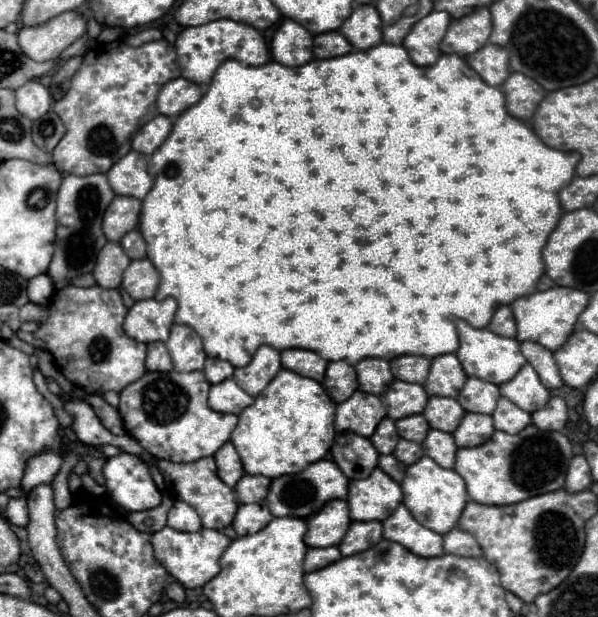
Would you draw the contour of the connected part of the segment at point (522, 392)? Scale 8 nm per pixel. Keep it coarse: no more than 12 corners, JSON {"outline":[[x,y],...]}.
{"outline":[[531,364],[501,384],[501,396],[525,412],[543,408],[551,398]]}

